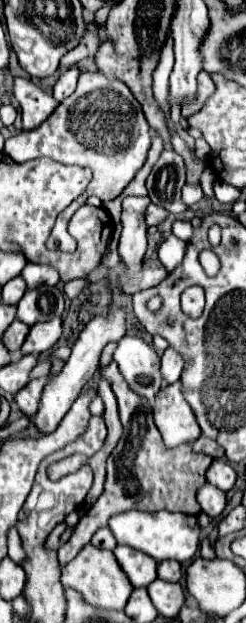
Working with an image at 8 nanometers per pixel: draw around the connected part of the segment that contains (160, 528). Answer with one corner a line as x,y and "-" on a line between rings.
124,511
114,517
110,517
110,529
120,545
134,547
150,557
154,557
158,563
166,559
176,559
180,563
194,557
200,545
200,527
196,523
196,517
182,515
182,513
170,513
170,511

